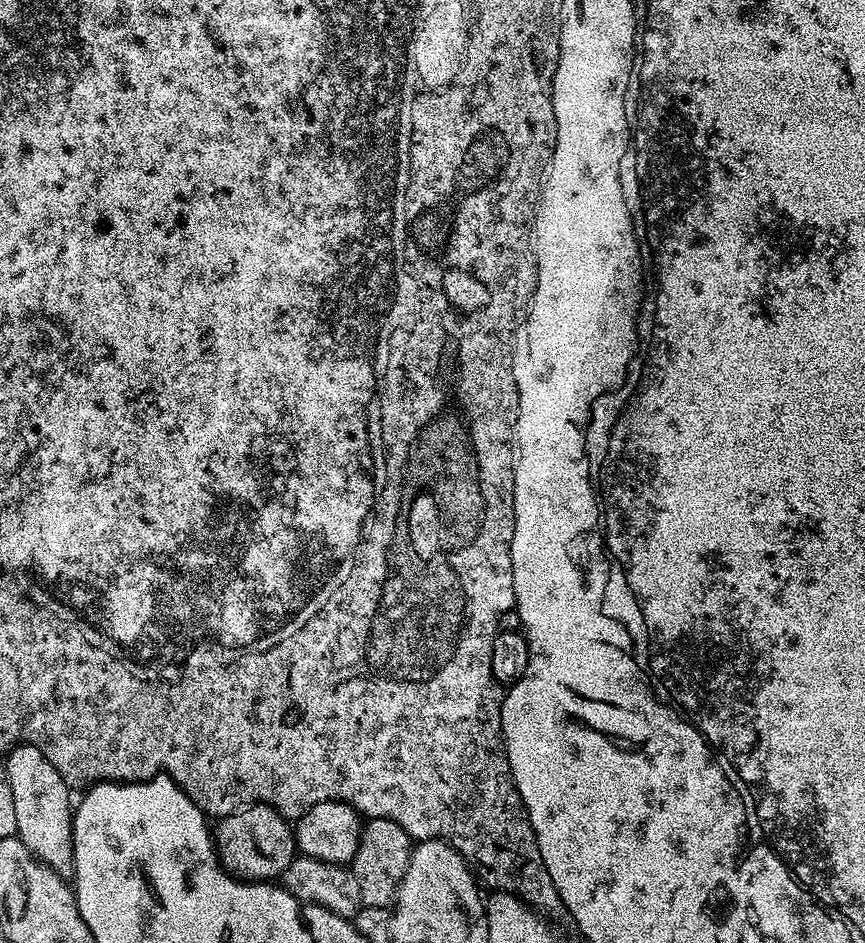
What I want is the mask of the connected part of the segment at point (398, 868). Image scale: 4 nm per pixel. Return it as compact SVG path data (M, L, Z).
M378 818L368 820L361 827L358 850L350 865L350 871L357 882L361 905L388 908L395 901L396 891L406 874L413 847L413 837L408 836L406 830L398 826L398 822Z

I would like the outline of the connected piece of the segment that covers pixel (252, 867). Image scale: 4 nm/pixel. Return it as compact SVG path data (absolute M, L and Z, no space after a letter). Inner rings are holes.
M250 804L243 810L232 812L219 821L214 828L214 843L217 857L231 875L253 882L272 882L283 877L290 862L298 855L296 833L293 825L275 812L269 804Z

